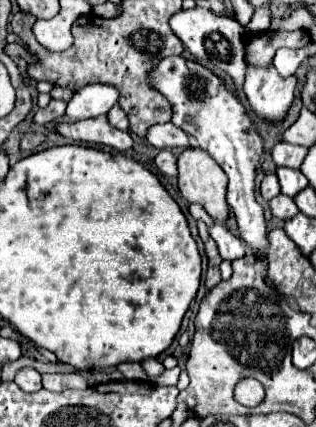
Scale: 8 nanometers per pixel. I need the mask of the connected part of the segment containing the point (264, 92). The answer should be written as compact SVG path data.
M247 64L245 74L245 94L257 116L263 116L269 122L279 122L285 118L295 90L295 76L279 76L275 66L253 66Z

